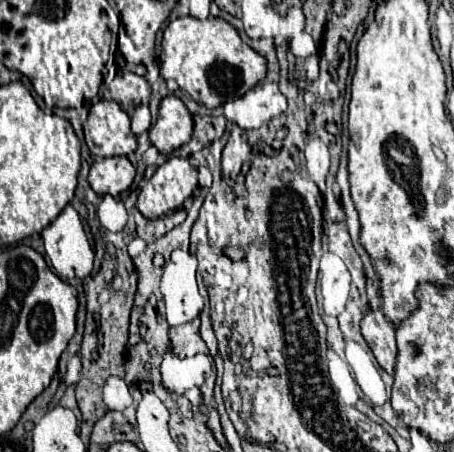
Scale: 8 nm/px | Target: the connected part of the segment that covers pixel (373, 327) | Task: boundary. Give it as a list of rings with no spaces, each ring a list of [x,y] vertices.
[[[368,307],[360,321],[360,333],[368,347],[372,349],[380,367],[386,373],[394,373],[394,361],[398,351],[394,339],[394,325],[386,319],[386,315],[382,311],[372,311]]]

